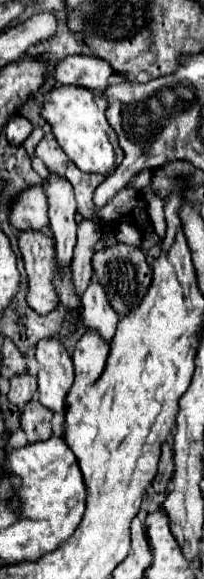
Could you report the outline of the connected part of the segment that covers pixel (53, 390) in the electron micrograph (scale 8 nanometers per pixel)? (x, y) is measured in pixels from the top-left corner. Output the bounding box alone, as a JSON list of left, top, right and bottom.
[35,337,73,413]

